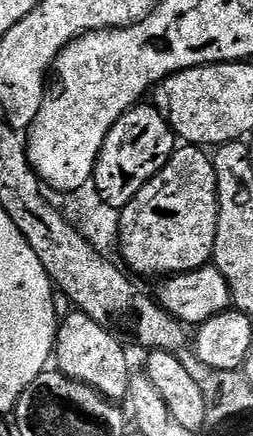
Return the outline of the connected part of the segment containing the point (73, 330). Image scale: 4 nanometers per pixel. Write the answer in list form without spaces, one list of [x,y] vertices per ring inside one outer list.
[[[72,310],[72,315],[62,316],[55,332],[53,363],[78,383],[84,383],[100,395],[112,401],[128,398],[133,368],[127,364],[127,351],[115,335],[107,332],[80,310]]]

